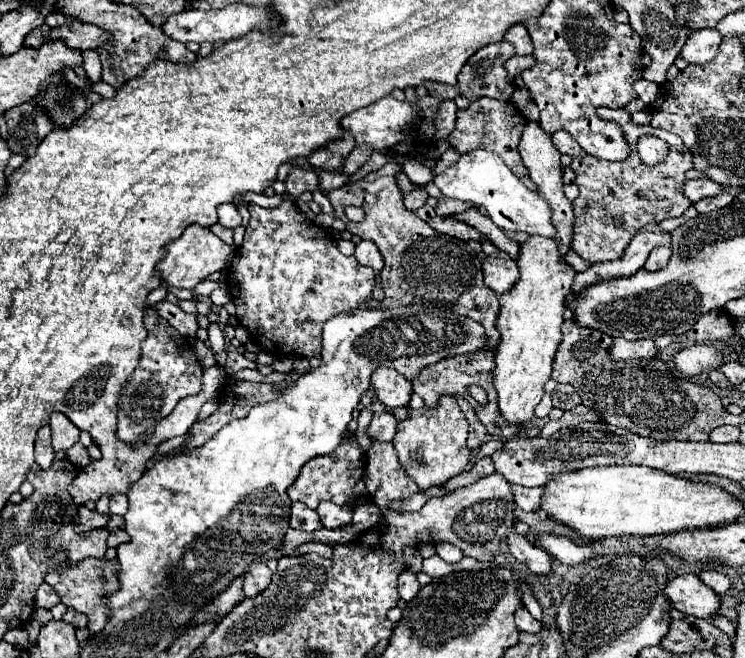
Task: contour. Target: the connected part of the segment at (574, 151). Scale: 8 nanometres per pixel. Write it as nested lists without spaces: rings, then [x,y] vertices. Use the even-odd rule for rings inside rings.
[[[600,107],[598,117],[618,121],[622,131],[626,133],[626,139],[630,141],[630,157],[620,163],[610,163],[598,157],[588,155],[568,131],[558,131],[552,135],[554,145],[560,153],[566,153],[572,157],[572,171],[576,173],[576,185],[580,189],[580,195],[572,201],[574,211],[574,239],[572,249],[590,263],[602,263],[602,261],[614,261],[620,259],[632,241],[632,237],[648,223],[660,223],[662,219],[680,217],[688,207],[690,201],[686,201],[682,189],[686,183],[686,171],[690,171],[692,165],[692,153],[684,147],[684,143],[678,139],[678,135],[654,129],[650,125],[636,125],[626,109],[608,109]],[[640,135],[656,135],[668,143],[668,155],[658,165],[644,165],[638,157],[636,143]],[[616,219],[622,221],[622,225],[616,225]]]

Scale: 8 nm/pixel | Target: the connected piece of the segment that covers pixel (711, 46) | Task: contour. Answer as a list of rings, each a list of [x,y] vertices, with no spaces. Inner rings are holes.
[[[702,29],[702,31],[692,31],[688,33],[688,39],[680,51],[680,57],[688,63],[698,63],[704,65],[714,57],[722,43],[722,35],[716,29]]]

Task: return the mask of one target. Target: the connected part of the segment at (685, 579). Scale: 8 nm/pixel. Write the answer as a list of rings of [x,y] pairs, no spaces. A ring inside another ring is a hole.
[[[692,573],[672,579],[666,597],[674,609],[700,619],[712,619],[720,609],[720,597]]]

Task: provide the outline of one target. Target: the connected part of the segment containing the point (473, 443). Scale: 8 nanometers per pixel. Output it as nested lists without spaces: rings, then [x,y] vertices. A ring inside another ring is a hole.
[[[458,395],[456,399],[458,399],[458,403],[460,403],[462,413],[466,415],[468,423],[470,423],[468,447],[470,447],[470,449],[478,449],[478,447],[484,443],[484,437],[486,437],[486,427],[482,425],[482,421],[480,421],[480,419],[478,419],[478,415],[476,415],[476,411],[472,409],[472,405],[470,405],[470,403],[468,403],[462,395]]]

